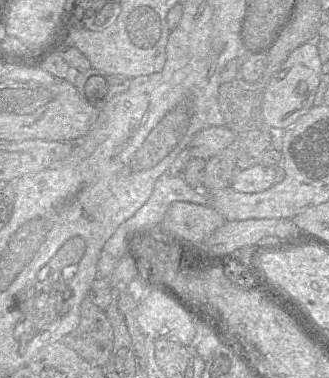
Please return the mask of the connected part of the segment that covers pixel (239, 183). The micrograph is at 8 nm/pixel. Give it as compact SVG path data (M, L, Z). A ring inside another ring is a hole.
M262 163L237 170L231 180L230 187L243 193L260 193L274 185L275 166L265 166Z

